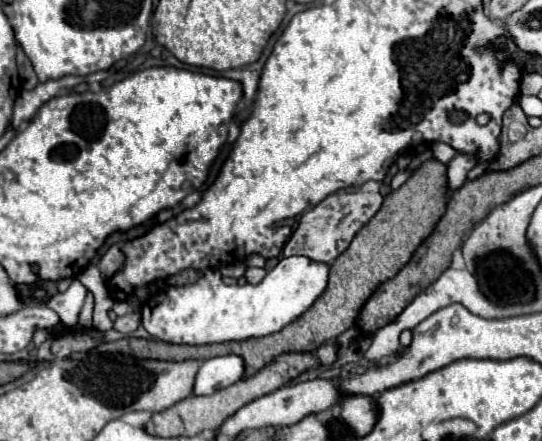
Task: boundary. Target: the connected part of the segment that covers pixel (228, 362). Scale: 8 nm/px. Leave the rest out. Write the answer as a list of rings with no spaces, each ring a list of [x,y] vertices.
[[[236,355],[208,359],[200,365],[196,373],[194,395],[212,395],[214,391],[240,381],[242,373],[244,373],[244,363]]]

